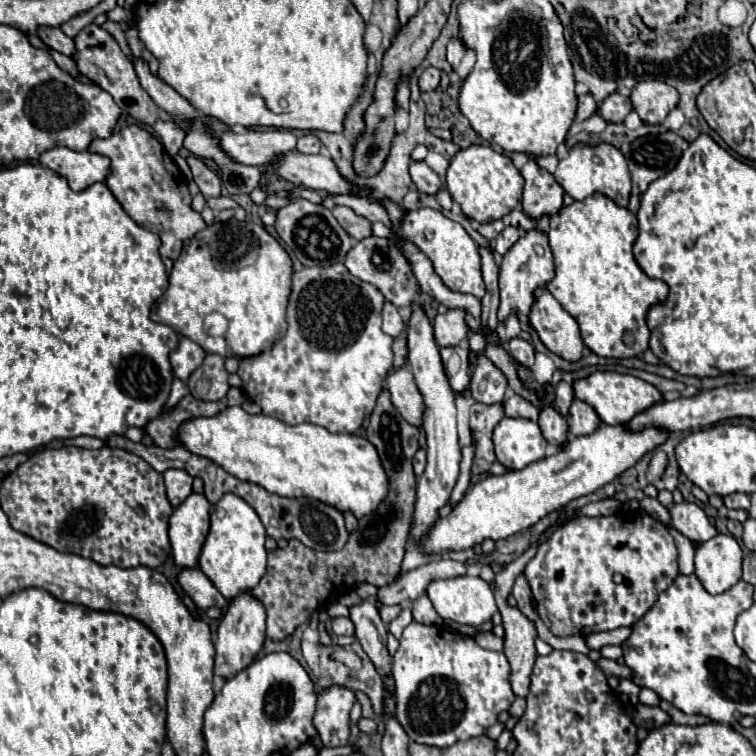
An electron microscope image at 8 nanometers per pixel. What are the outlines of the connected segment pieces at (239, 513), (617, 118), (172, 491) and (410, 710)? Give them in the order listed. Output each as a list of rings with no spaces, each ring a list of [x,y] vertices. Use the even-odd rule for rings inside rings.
[[[227,493],[219,503],[211,507],[211,529],[199,553],[199,569],[211,579],[225,599],[253,589],[265,573],[265,529],[257,513],[237,495]]]
[[[611,93],[599,107],[599,113],[609,121],[609,123],[621,123],[629,113],[631,113],[633,105],[631,99],[621,95],[621,93]]]
[[[167,469],[163,473],[163,479],[165,479],[165,487],[167,487],[167,497],[169,497],[173,507],[177,507],[179,503],[185,501],[185,497],[189,497],[193,477],[187,471],[183,471],[183,469]]]
[[[411,623],[403,629],[399,639],[399,649],[393,655],[393,677],[395,677],[395,699],[397,699],[397,721],[405,729],[411,741],[449,747],[457,741],[467,741],[471,737],[483,735],[493,723],[497,723],[499,713],[507,711],[515,701],[511,691],[511,667],[505,653],[489,651],[477,645],[473,637],[453,633],[445,627]]]

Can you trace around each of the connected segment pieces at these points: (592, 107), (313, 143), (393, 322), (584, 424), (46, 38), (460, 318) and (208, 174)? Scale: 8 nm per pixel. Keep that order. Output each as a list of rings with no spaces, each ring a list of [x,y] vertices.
[[[581,95],[581,97],[579,97],[579,105],[577,105],[577,115],[575,115],[575,121],[577,121],[577,123],[581,123],[581,121],[589,119],[595,111],[597,111],[595,99],[593,99],[591,95]]]
[[[305,135],[297,141],[297,151],[299,153],[319,153],[321,149],[321,141],[315,137],[315,135]]]
[[[385,301],[385,305],[383,305],[383,331],[391,337],[399,337],[403,329],[405,329],[405,321],[403,321],[399,309],[393,303]]]
[[[573,399],[569,415],[565,419],[567,419],[571,435],[589,435],[601,425],[601,419],[595,413],[595,409],[579,399]]]
[[[41,25],[41,27],[37,27],[37,35],[41,37],[41,41],[45,45],[49,45],[51,49],[55,49],[55,51],[59,51],[63,55],[71,57],[71,53],[75,53],[73,39],[67,37],[59,27],[45,27],[45,25]]]
[[[451,309],[445,315],[437,315],[433,321],[433,333],[435,333],[435,343],[439,347],[459,345],[469,333],[465,323],[465,313],[461,309]]]
[[[189,157],[189,169],[193,173],[193,181],[199,185],[205,197],[219,197],[219,177],[197,157]]]

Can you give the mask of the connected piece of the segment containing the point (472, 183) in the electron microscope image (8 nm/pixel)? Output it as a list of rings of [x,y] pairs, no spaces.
[[[471,145],[467,149],[461,149],[447,169],[447,189],[455,203],[459,203],[461,211],[479,223],[489,223],[495,219],[501,219],[509,211],[517,207],[523,193],[523,177],[519,169],[513,165],[513,161],[495,151],[489,145]]]

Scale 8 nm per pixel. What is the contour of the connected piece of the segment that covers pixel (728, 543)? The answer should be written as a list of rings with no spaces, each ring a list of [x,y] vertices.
[[[717,533],[695,551],[695,575],[709,593],[723,593],[741,579],[743,551],[733,535]]]

